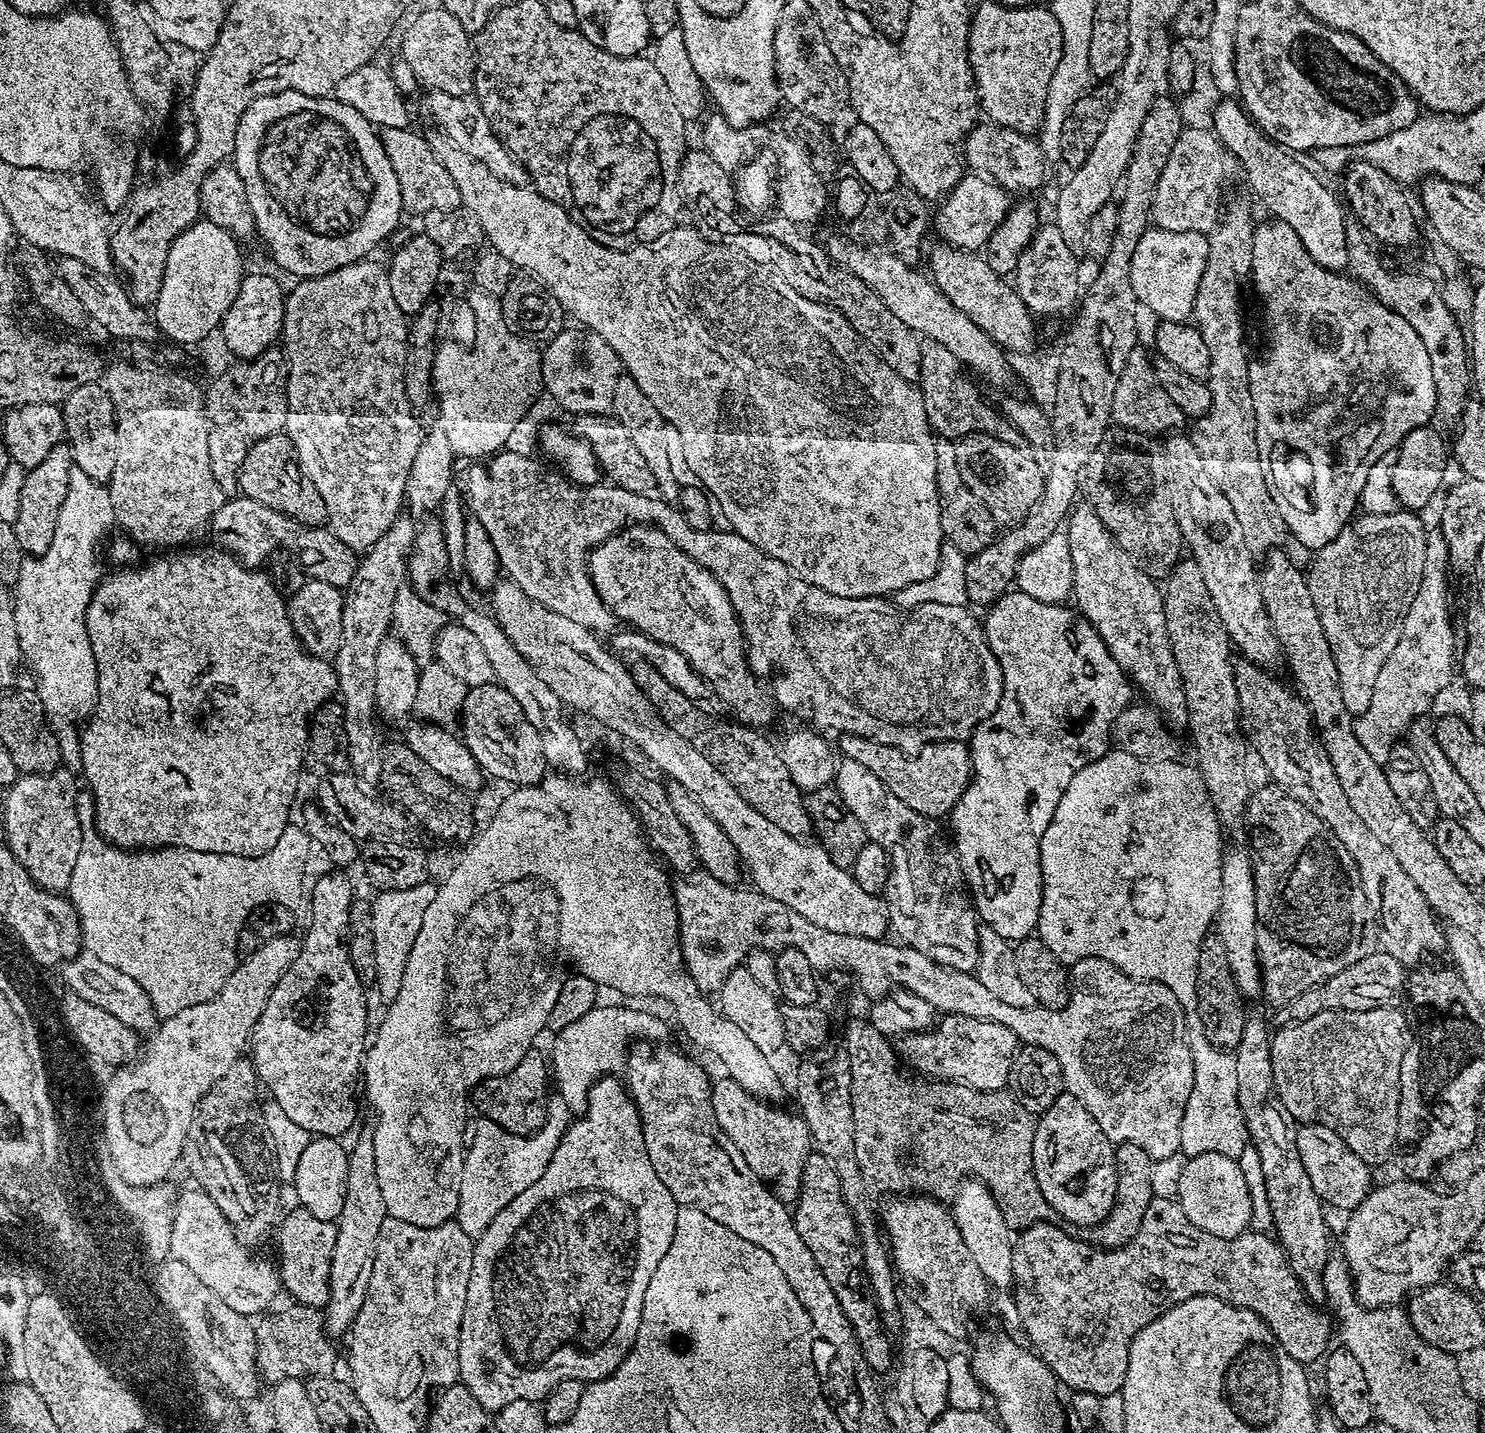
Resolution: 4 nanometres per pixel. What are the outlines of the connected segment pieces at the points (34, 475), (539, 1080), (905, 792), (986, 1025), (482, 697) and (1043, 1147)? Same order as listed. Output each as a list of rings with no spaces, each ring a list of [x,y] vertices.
[[[58,446],[36,468],[25,475],[22,486],[22,506],[14,525],[20,548],[32,558],[39,558],[50,550],[50,542],[54,542],[54,529],[58,526],[58,514],[62,510],[62,502],[66,502],[66,492],[70,486],[70,476],[74,467],[71,451],[67,447]]]
[[[536,1055],[524,1056],[522,1062],[505,1076],[483,1080],[478,1087],[472,1089],[471,1107],[476,1107],[484,1115],[483,1119],[495,1124],[497,1129],[519,1136],[531,1136],[539,1131],[547,1120],[550,1108],[547,1100],[548,1088],[550,1092],[550,1068],[545,1057],[543,1060]]]
[[[845,735],[841,740],[844,741],[838,744],[838,748],[845,757],[853,759],[859,765],[866,766],[866,769],[870,770],[870,773],[874,774],[875,778],[878,778],[886,789],[890,790],[890,794],[894,794],[899,801],[906,802],[911,809],[926,816],[947,817],[972,782],[972,753],[969,745],[963,740],[943,740],[941,744],[931,745],[919,754],[909,754],[894,746],[874,742],[865,736]]]
[[[945,1015],[931,1030],[905,1035],[903,1040],[902,1060],[913,1073],[932,1082],[965,1084],[983,1092],[999,1092],[1009,1083],[1018,1055],[1014,1030],[982,1018]]]
[[[498,684],[473,689],[467,695],[460,717],[461,726],[464,744],[487,777],[506,782],[508,786],[534,787],[547,775],[548,763],[538,732],[530,725],[521,704]]]
[[[1067,1090],[1054,1098],[1050,1110],[1039,1113],[1032,1172],[1036,1176],[1035,1191],[1040,1191],[1041,1198],[1061,1216],[1061,1221],[1069,1220],[1080,1228],[1103,1225],[1116,1205],[1116,1148],[1106,1134],[1102,1134],[1102,1126],[1094,1122],[1094,1114],[1090,1114],[1090,1110]]]

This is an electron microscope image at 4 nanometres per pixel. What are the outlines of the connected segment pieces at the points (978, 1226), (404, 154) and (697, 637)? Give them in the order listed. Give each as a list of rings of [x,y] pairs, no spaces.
[[[970,1182],[966,1190],[956,1196],[956,1205],[950,1211],[956,1218],[956,1225],[962,1234],[962,1242],[966,1242],[966,1250],[970,1250],[974,1262],[978,1262],[978,1270],[988,1279],[993,1289],[1011,1289],[1014,1284],[1014,1243],[1013,1229],[1008,1227],[1006,1218],[992,1196],[992,1192],[982,1182]]]
[[[411,127],[385,128],[379,133],[386,150],[386,158],[390,158],[390,166],[394,166],[394,174],[398,178],[405,209],[409,213],[417,212],[420,218],[429,214],[455,213],[461,207],[461,203],[458,186],[454,186],[454,178],[450,178],[450,170],[442,166],[431,143],[412,131]]]
[[[632,526],[608,541],[591,557],[590,575],[604,603],[612,609],[617,621],[624,620],[629,629],[644,633],[649,640],[657,640],[666,647],[673,647],[684,655],[692,664],[694,671],[706,680],[711,691],[720,695],[736,711],[735,719],[741,725],[753,730],[764,730],[764,727],[778,713],[777,705],[771,695],[759,688],[746,655],[744,629],[728,592],[690,554],[686,554],[671,540],[661,528],[655,526]]]

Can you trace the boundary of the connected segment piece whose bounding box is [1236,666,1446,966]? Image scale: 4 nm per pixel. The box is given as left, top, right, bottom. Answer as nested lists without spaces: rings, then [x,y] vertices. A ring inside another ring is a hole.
[[[1249,667],[1248,676],[1244,670],[1237,671],[1236,685],[1238,686],[1238,698],[1243,723],[1246,725],[1246,735],[1254,756],[1264,763],[1264,768],[1273,776],[1275,783],[1284,791],[1289,792],[1298,802],[1307,806],[1316,817],[1336,835],[1338,842],[1350,850],[1354,862],[1360,871],[1360,881],[1366,886],[1372,886],[1375,880],[1380,880],[1380,904],[1378,900],[1378,924],[1382,929],[1382,948],[1389,952],[1398,962],[1406,966],[1412,966],[1415,960],[1420,960],[1424,952],[1441,952],[1446,948],[1446,932],[1438,916],[1433,912],[1426,898],[1418,886],[1414,884],[1410,875],[1402,870],[1396,858],[1390,852],[1385,843],[1381,843],[1373,831],[1358,818],[1357,811],[1350,806],[1345,791],[1335,773],[1335,767],[1331,765],[1326,750],[1320,745],[1320,737],[1317,736],[1316,725],[1313,723],[1312,712],[1307,701],[1300,694],[1292,693],[1276,676],[1271,676],[1271,671],[1261,670],[1259,667]]]

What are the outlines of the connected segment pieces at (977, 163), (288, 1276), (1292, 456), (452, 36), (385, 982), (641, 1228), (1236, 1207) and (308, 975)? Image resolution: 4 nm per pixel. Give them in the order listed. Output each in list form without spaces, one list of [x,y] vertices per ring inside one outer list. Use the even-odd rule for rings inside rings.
[[[991,122],[977,123],[964,140],[962,153],[967,171],[986,182],[994,182],[1005,192],[1032,194],[1044,184],[1044,152],[1036,138],[1022,132],[1002,128]]]
[[[301,1206],[294,1208],[293,1212],[289,1216],[287,1213],[278,1224],[278,1236],[280,1232],[280,1260],[278,1259],[280,1282],[283,1291],[289,1292],[295,1303],[323,1310],[328,1307],[328,1299],[330,1298],[328,1283],[330,1282],[330,1266],[334,1258],[334,1246],[336,1245],[336,1224],[316,1218],[310,1210]]]
[[[1273,219],[1270,223],[1272,224],[1260,222],[1255,225],[1250,265],[1252,278],[1256,282],[1257,290],[1260,291],[1260,300],[1264,303],[1264,320],[1268,323],[1268,353],[1265,354],[1261,364],[1253,363],[1248,370],[1250,394],[1256,415],[1256,441],[1268,473],[1268,489],[1278,506],[1278,514],[1282,514],[1289,533],[1313,550],[1319,550],[1334,542],[1334,538],[1338,538],[1338,534],[1345,531],[1350,521],[1357,515],[1356,504],[1358,508],[1364,488],[1368,484],[1368,476],[1376,463],[1385,459],[1389,455],[1387,452],[1395,453],[1405,436],[1416,428],[1425,427],[1431,421],[1428,419],[1436,412],[1434,366],[1430,364],[1430,354],[1426,352],[1426,345],[1422,342],[1422,338],[1418,336],[1414,326],[1410,326],[1410,322],[1402,318],[1402,314],[1388,308],[1379,297],[1373,295],[1371,288],[1365,286],[1359,279],[1351,275],[1348,277],[1344,272],[1331,272],[1320,266],[1318,262],[1314,262],[1292,226],[1277,219]]]
[[[442,6],[428,8],[408,28],[400,44],[399,55],[414,70],[417,81],[432,92],[468,96],[476,86],[476,48],[473,37]]]
[[[429,882],[409,892],[380,892],[376,901],[371,901],[370,911],[374,922],[374,962],[376,963],[375,991],[380,991],[384,1002],[398,998],[398,990],[402,990],[402,974],[406,974],[406,962],[410,958],[410,950],[414,950],[414,938],[418,938],[418,930],[422,930],[422,918],[430,902],[434,902],[437,885]]]
[[[605,1078],[590,1089],[588,1092],[588,1111],[583,1113],[579,1118],[573,1119],[569,1123],[563,1140],[560,1141],[559,1147],[556,1148],[554,1154],[550,1158],[550,1162],[546,1166],[546,1170],[542,1174],[542,1178],[538,1178],[538,1182],[534,1182],[532,1188],[526,1191],[510,1204],[510,1206],[497,1213],[494,1222],[488,1224],[483,1229],[479,1238],[475,1241],[472,1250],[472,1269],[470,1270],[470,1286],[466,1290],[466,1310],[462,1314],[462,1326],[460,1327],[460,1341],[458,1342],[458,1366],[460,1367],[459,1383],[470,1390],[470,1394],[474,1394],[474,1398],[478,1398],[478,1402],[488,1412],[493,1414],[499,1413],[500,1409],[510,1406],[515,1400],[535,1400],[543,1401],[552,1395],[559,1388],[562,1382],[567,1380],[579,1380],[581,1382],[597,1382],[611,1377],[613,1373],[620,1367],[625,1359],[632,1351],[632,1347],[638,1343],[640,1334],[640,1323],[642,1322],[642,1308],[644,1299],[646,1298],[646,1290],[650,1286],[650,1282],[654,1278],[654,1274],[658,1270],[658,1266],[662,1262],[662,1258],[666,1258],[666,1254],[670,1250],[670,1246],[674,1242],[674,1232],[676,1230],[676,1213],[678,1205],[676,1199],[670,1194],[670,1190],[666,1190],[666,1186],[662,1186],[662,1178],[658,1178],[658,1174],[654,1174],[654,1166],[650,1166],[650,1154],[646,1154],[646,1142],[642,1134],[642,1126],[640,1125],[640,1115],[636,1109],[636,1103],[632,1101],[632,1093],[628,1091],[623,1083],[620,1084],[616,1078]]]
[[[1198,1154],[1185,1163],[1180,1179],[1178,1203],[1194,1226],[1218,1238],[1233,1240],[1249,1231],[1252,1223],[1252,1199],[1239,1163],[1226,1154]]]
[[[344,874],[336,875],[340,876],[324,876],[313,888],[311,885],[310,900],[312,896],[312,921],[308,924],[308,933],[303,933],[298,958],[292,963],[290,970],[286,970],[282,982],[278,982],[278,986],[274,986],[274,990],[266,1002],[266,1010],[262,1010],[262,1018],[258,1018],[258,1022],[254,1026],[252,1039],[250,1041],[250,1059],[252,1065],[256,1067],[256,1079],[262,1085],[263,1091],[267,1093],[267,1095],[268,1092],[272,1095],[272,1100],[276,1103],[273,1105],[275,1105],[279,1112],[286,1114],[289,1124],[298,1126],[305,1134],[312,1138],[344,1138],[344,1135],[355,1126],[356,1092],[358,1096],[358,1085],[362,1080],[362,1065],[364,1063],[366,1041],[370,1036],[370,1028],[368,1032],[368,1004],[364,1001],[366,988],[365,985],[361,984],[358,974],[350,962],[350,954],[348,953],[348,927],[350,926],[350,918],[352,917],[354,897],[352,897],[352,888],[348,885],[348,880],[344,877]]]

